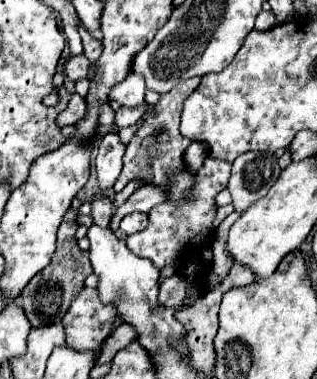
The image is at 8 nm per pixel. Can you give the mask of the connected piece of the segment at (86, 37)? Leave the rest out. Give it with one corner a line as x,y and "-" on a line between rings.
79,23
79,33
81,33
81,41
83,41
83,53
85,53
85,57
91,61
91,65
89,67
95,67
95,61
99,61
99,47
101,47
101,43
97,41
97,39
93,39
85,29
83,29
83,25

